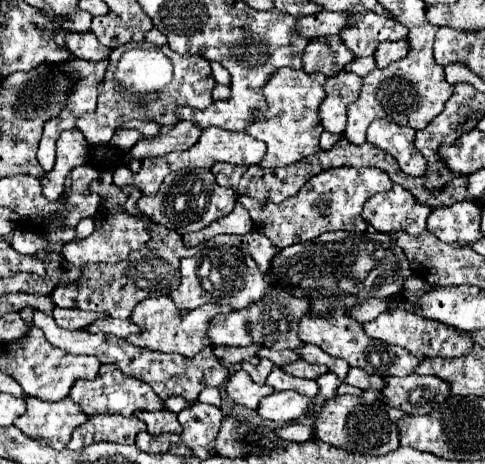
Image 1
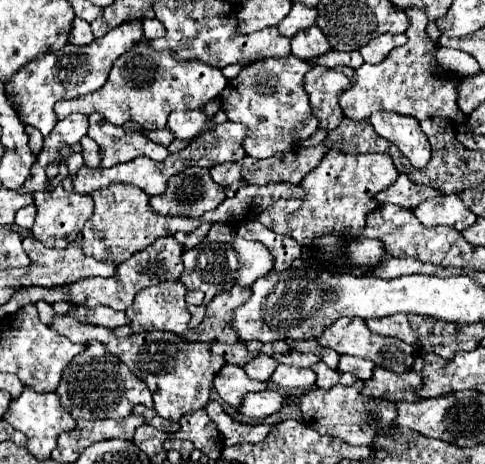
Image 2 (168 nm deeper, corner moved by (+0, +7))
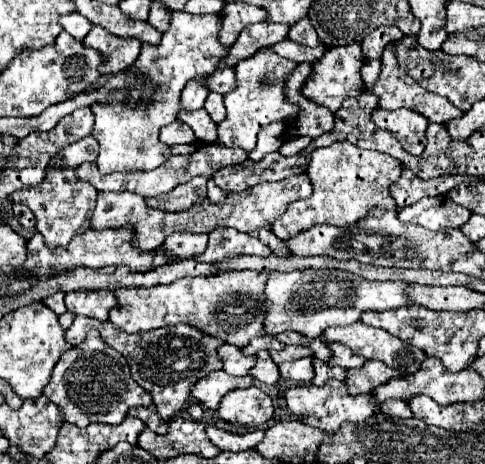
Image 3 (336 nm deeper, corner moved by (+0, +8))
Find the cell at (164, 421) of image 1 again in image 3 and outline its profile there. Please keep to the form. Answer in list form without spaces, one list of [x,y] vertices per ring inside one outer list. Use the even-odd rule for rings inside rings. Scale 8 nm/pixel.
[[[150,404],[148,408],[130,408],[130,410],[128,410],[128,416],[140,418],[140,420],[142,420],[152,432],[156,432],[156,434],[164,434],[164,432],[168,430],[168,424],[158,416],[154,404]]]

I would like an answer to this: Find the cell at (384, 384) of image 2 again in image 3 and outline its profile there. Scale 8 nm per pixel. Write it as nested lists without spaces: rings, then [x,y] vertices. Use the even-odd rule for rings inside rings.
[[[368,360],[362,368],[348,370],[344,384],[348,386],[350,394],[364,394],[372,392],[376,386],[388,380],[388,366],[378,360]]]

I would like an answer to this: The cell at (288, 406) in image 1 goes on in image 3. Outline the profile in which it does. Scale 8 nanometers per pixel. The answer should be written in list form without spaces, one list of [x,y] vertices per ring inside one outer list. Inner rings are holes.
[[[236,388],[228,392],[218,410],[214,412],[216,418],[238,424],[238,426],[260,426],[268,422],[274,414],[272,400],[260,388]]]

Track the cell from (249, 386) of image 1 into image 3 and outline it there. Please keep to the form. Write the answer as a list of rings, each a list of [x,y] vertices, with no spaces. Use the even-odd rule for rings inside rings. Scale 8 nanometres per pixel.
[[[218,370],[218,372],[210,372],[210,376],[204,376],[204,380],[192,386],[192,398],[202,402],[206,408],[216,410],[224,394],[228,394],[234,388],[246,388],[246,386],[252,386],[250,376],[236,378],[226,374],[224,370]]]

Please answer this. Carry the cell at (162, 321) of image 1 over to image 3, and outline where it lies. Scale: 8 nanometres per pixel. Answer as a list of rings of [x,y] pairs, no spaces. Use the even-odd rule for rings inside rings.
[[[222,272],[208,278],[180,278],[170,286],[154,288],[118,288],[118,306],[110,310],[110,320],[124,332],[148,332],[178,322],[192,324],[204,334],[216,336],[222,342],[244,348],[254,336],[264,336],[264,314],[268,310],[264,286],[268,272]]]

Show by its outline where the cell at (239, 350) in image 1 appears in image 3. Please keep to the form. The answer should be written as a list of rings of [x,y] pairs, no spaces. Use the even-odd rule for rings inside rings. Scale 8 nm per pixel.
[[[222,344],[218,348],[218,356],[224,362],[224,372],[232,376],[246,376],[250,368],[254,368],[256,364],[254,356],[244,356],[236,346],[230,346],[230,344]]]

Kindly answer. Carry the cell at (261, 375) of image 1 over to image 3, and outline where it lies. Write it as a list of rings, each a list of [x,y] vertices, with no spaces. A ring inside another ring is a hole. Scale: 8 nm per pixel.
[[[262,350],[256,354],[256,358],[258,358],[258,362],[250,370],[250,376],[264,382],[264,384],[270,384],[270,386],[276,384],[280,380],[280,372],[278,372],[278,366],[272,362],[270,354],[266,350]]]

